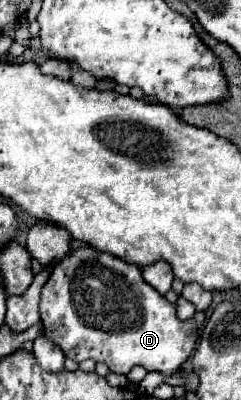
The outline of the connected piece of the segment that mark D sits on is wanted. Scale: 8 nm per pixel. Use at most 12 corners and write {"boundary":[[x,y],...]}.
{"boundary":[[90,246],[42,288],[44,336],[70,360],[170,376],[194,320],[138,266]]}

